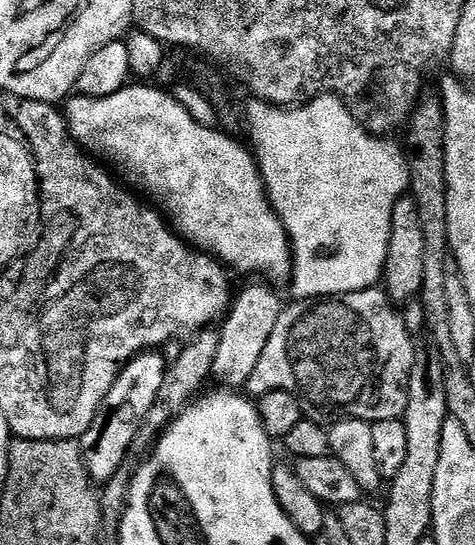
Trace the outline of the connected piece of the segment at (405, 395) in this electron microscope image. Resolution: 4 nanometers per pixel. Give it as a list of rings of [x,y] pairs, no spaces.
[[[372,287],[369,289],[362,289],[361,291],[357,291],[356,293],[338,293],[337,295],[333,295],[332,297],[317,297],[314,299],[295,299],[292,300],[292,305],[289,304],[286,307],[283,307],[280,311],[280,318],[277,319],[276,327],[273,328],[273,333],[269,336],[269,343],[265,346],[265,351],[261,354],[261,359],[257,362],[257,367],[253,367],[253,375],[249,375],[249,379],[247,380],[245,389],[248,394],[252,398],[258,399],[260,397],[264,397],[269,391],[289,391],[289,395],[293,395],[297,398],[300,403],[300,407],[302,409],[302,416],[306,418],[308,421],[317,421],[320,423],[334,423],[345,417],[356,417],[357,419],[361,419],[362,421],[376,422],[376,421],[397,421],[402,418],[403,414],[406,411],[406,403],[409,398],[409,377],[410,371],[413,370],[413,363],[415,359],[415,351],[417,348],[416,342],[413,340],[413,336],[406,330],[405,323],[403,322],[403,314],[400,312],[398,308],[393,304],[390,297],[387,295],[386,288],[383,287]]]

